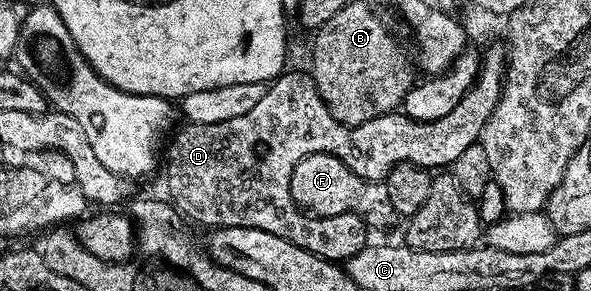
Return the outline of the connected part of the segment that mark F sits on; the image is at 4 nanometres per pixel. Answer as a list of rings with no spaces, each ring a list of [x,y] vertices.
[[[316,153],[301,159],[292,172],[291,194],[299,208],[318,218],[354,213],[363,219],[371,231],[386,230],[396,221],[385,181],[366,181],[334,155]]]

